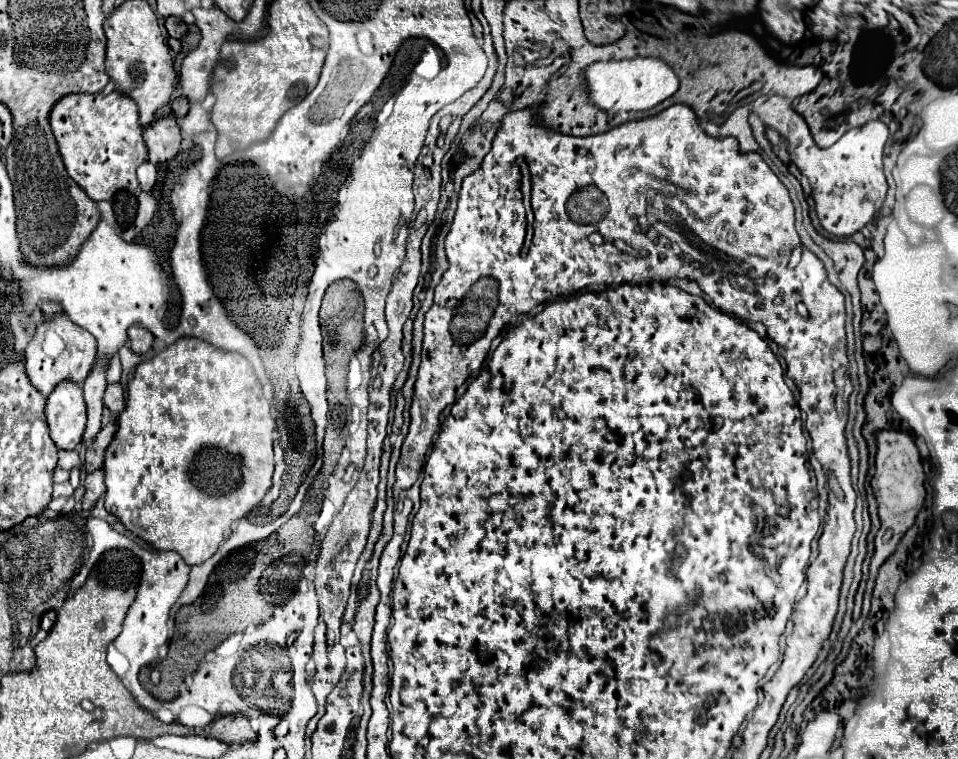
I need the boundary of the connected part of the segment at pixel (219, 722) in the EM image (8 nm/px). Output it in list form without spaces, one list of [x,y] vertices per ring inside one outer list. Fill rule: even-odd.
[[[227,714],[221,718],[215,718],[209,726],[205,726],[203,730],[197,730],[197,734],[205,734],[205,736],[215,736],[221,742],[245,742],[245,740],[253,740],[255,732],[249,726],[249,720],[241,714]]]

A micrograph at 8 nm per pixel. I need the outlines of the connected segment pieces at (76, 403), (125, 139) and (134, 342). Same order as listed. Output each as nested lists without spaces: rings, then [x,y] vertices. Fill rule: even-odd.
[[[73,380],[59,382],[47,396],[45,416],[57,448],[73,450],[81,442],[87,418],[81,384]]]
[[[115,90],[109,94],[97,92],[63,96],[63,100],[59,100],[59,104],[51,110],[49,124],[67,174],[91,200],[111,200],[117,190],[137,190],[139,182],[135,178],[135,170],[147,160],[147,146],[135,100]]]
[[[137,324],[127,330],[127,336],[129,336],[129,346],[135,354],[145,354],[153,344],[153,340],[151,340],[153,334],[147,328],[137,326]]]

